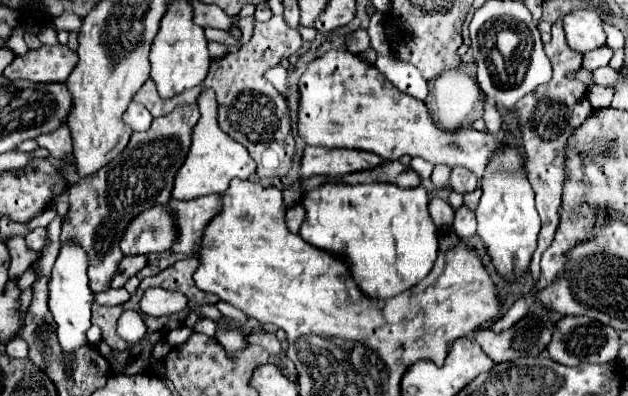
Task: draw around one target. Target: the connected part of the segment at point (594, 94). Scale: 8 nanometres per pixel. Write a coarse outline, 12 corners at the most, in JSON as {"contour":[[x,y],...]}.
{"contour":[[590,88],[592,108],[604,108],[612,102],[612,88]]}

